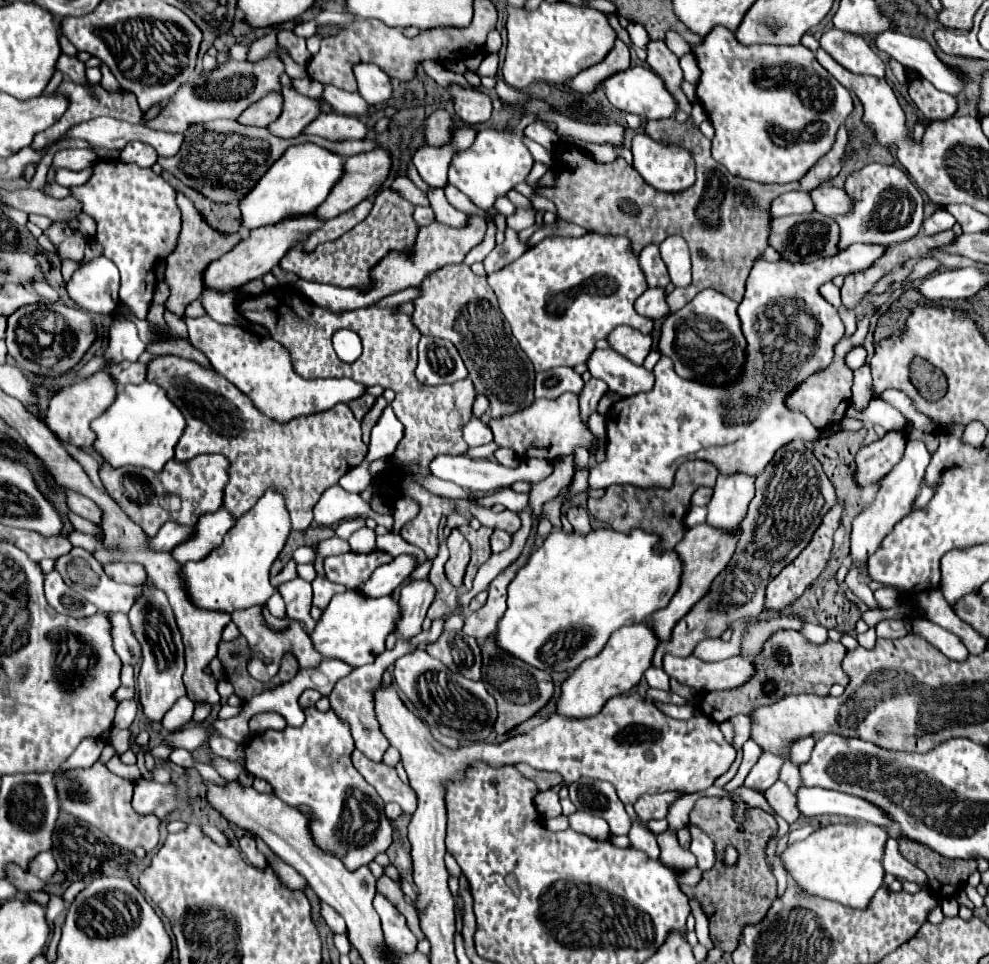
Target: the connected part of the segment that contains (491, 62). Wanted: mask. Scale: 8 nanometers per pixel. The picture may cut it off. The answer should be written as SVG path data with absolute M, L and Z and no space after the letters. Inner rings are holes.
M487 55L483 61L481 61L481 65L477 67L477 69L473 69L479 77L497 77L497 63L499 63L499 59L497 59L497 55Z

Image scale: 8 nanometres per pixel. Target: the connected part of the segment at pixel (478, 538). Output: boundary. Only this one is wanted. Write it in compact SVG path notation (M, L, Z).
M467 525L457 527L457 529L459 529L459 531L467 537L467 541L471 543L471 563L467 565L467 573L465 573L465 581L463 581L463 585L465 585L467 589L471 589L471 583L473 583L473 579L475 579L475 573L477 573L479 565L485 563L485 561L491 557L489 537L491 537L493 529L481 527L481 529L475 531L475 529L467 527Z

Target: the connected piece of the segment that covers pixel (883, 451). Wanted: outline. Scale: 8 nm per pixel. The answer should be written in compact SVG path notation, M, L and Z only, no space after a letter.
M891 431L883 439L859 449L855 455L855 483L863 489L877 483L883 475L897 465L905 451L905 435Z

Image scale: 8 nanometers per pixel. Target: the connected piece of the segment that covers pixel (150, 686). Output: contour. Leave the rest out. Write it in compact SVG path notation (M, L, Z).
M151 583L143 585L149 589L137 605L129 611L129 621L133 625L133 633L137 633L137 639L143 647L143 665L137 677L137 691L139 691L139 703L145 713L145 717L153 723L159 723L163 715L173 707L173 703L185 695L183 685L183 671L185 671L185 659L183 659L183 643L181 633L175 625L173 611L169 609L165 593L161 589L153 587Z

